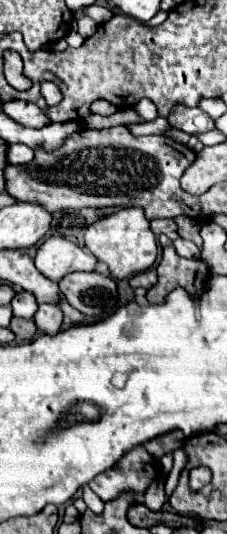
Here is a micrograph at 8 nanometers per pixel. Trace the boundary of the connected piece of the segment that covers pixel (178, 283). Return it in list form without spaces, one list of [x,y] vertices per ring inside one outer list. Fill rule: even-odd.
[[[160,235],[158,241],[162,245],[162,261],[156,267],[158,283],[156,287],[152,287],[152,291],[146,293],[148,303],[150,305],[164,303],[166,295],[176,287],[186,289],[190,297],[200,297],[208,283],[206,263],[202,259],[180,257],[174,249],[174,243],[166,235]]]

